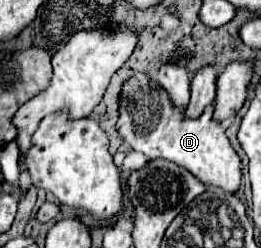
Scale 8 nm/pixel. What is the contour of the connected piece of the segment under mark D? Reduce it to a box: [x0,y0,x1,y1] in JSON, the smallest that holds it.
[118,74,242,194]

